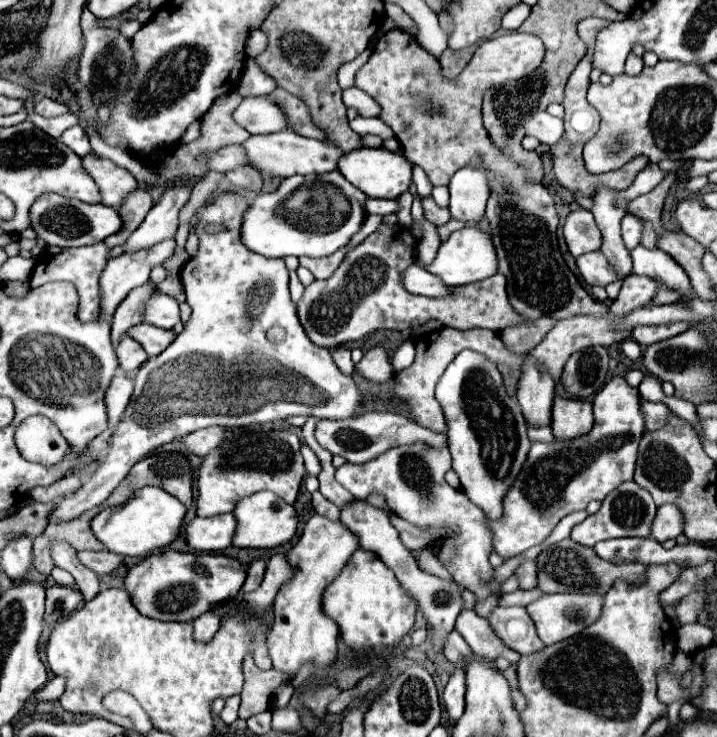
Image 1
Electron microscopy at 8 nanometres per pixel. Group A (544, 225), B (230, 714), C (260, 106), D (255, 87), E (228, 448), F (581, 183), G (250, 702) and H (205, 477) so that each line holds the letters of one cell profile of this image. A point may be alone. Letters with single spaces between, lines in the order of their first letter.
A
B
C
D
E H
F
G

